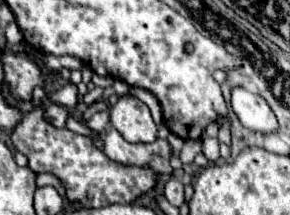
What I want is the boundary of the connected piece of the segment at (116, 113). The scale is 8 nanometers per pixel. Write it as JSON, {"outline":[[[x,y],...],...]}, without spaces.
{"outline":[[[120,96],[118,104],[110,108],[110,124],[128,140],[128,142],[154,142],[156,124],[150,116],[146,104],[138,98]]]}

